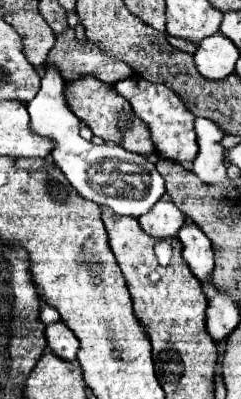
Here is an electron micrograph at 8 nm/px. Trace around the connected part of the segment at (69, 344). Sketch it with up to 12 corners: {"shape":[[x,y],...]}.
{"shape":[[62,321],[46,327],[54,355],[76,363],[80,343]]}

